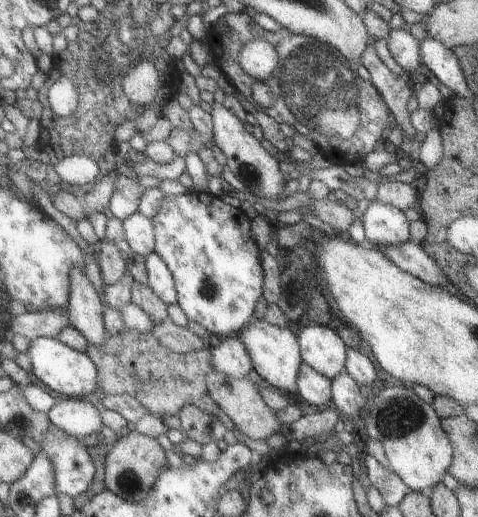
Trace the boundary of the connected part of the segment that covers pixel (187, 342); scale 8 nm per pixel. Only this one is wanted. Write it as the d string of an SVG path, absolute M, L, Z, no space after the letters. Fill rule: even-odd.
M170 319L156 325L150 329L148 335L156 337L158 343L174 353L186 353L189 351L198 351L209 347L206 339L192 333L188 327L182 327L174 324Z

